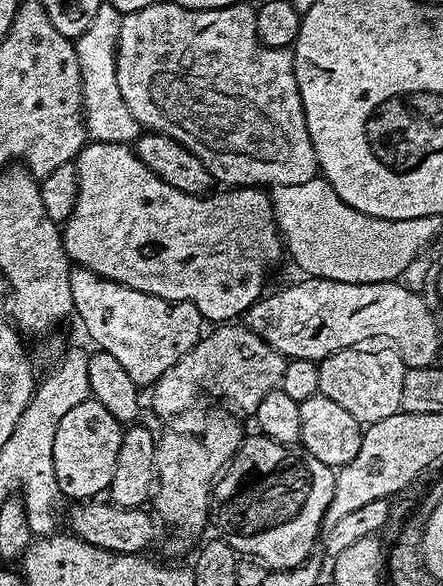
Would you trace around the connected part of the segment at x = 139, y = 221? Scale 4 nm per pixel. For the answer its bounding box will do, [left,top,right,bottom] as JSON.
[62,141,285,324]

